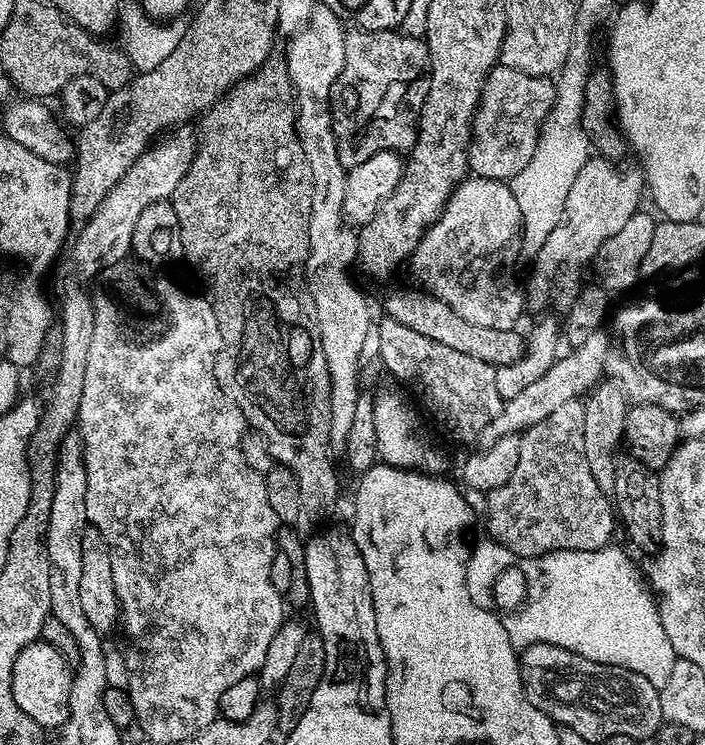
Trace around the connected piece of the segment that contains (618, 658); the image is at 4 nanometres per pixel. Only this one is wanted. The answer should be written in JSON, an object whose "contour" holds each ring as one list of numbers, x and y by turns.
{"contour":[[609,546,593,552,579,552,576,556,572,556,572,552,568,552,568,556,549,555,548,560,532,560,526,571,528,581,532,583,532,600,528,600,528,608,522,615,508,620,506,629,517,649,523,650,531,644,562,646,587,660,627,668,630,672,642,672,657,690,666,686,678,657,674,646,670,646,670,638,666,638,657,601,651,600,653,597,642,580,640,585,636,568,622,549]]}

